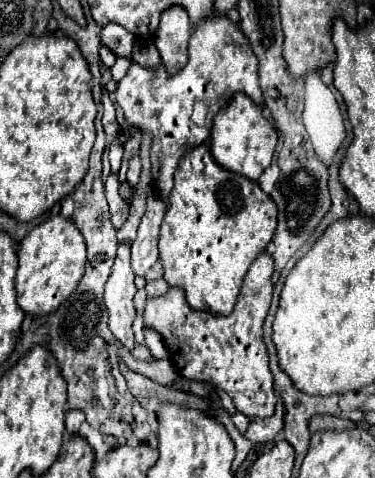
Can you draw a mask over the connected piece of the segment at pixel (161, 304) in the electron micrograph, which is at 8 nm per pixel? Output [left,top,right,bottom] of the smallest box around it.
[145,252,277,418]

